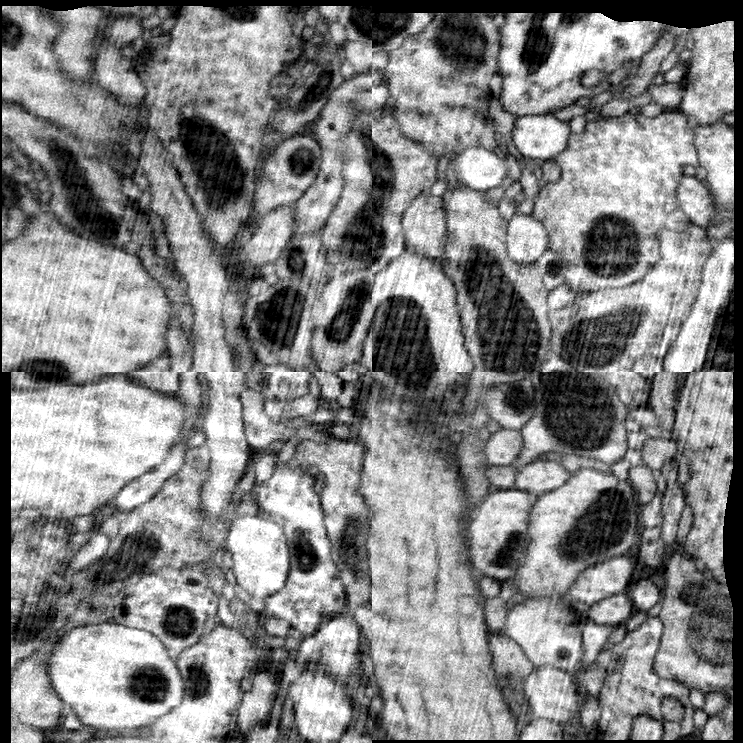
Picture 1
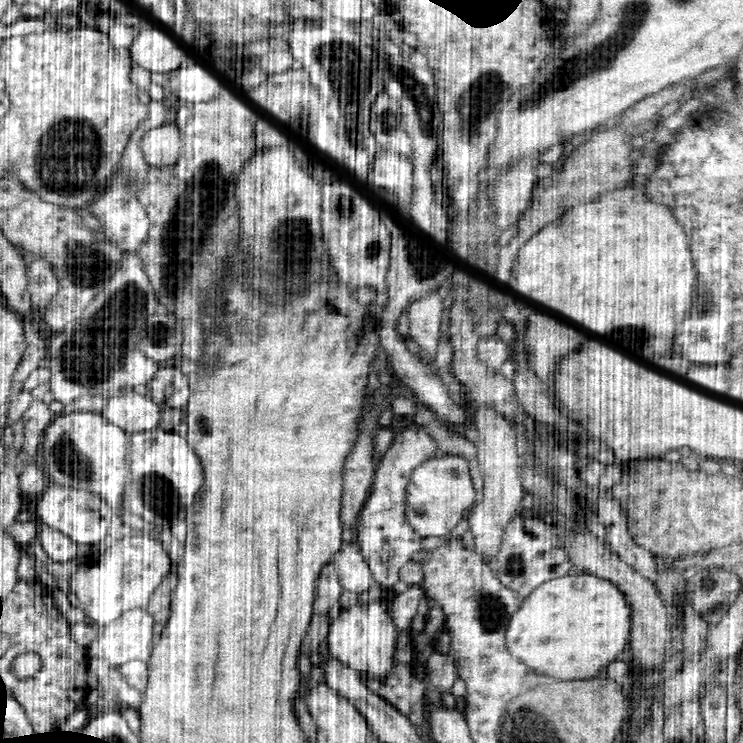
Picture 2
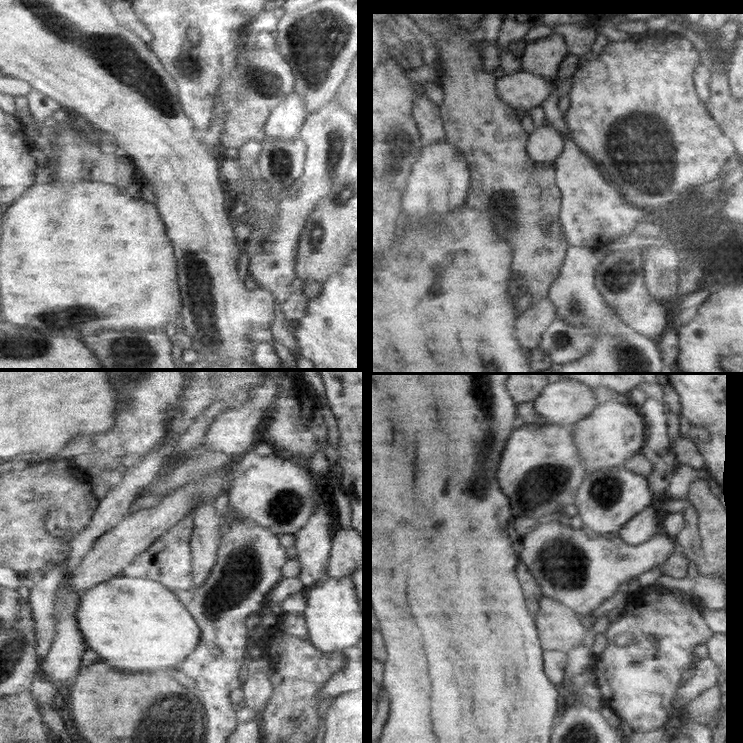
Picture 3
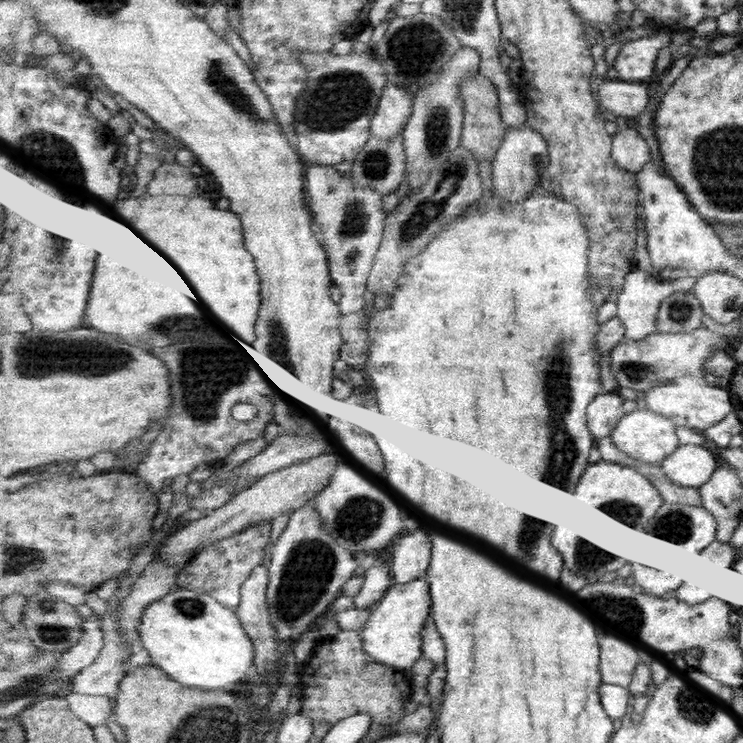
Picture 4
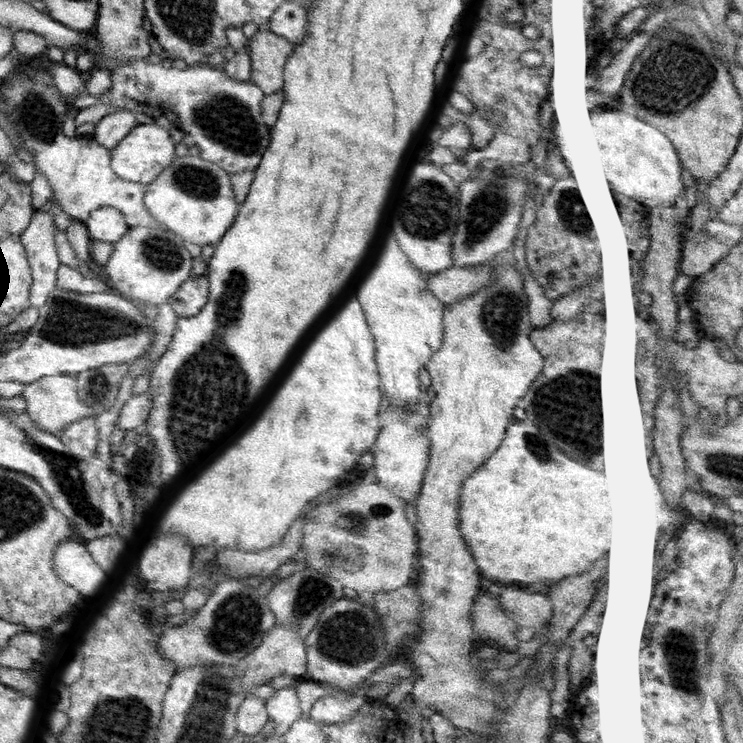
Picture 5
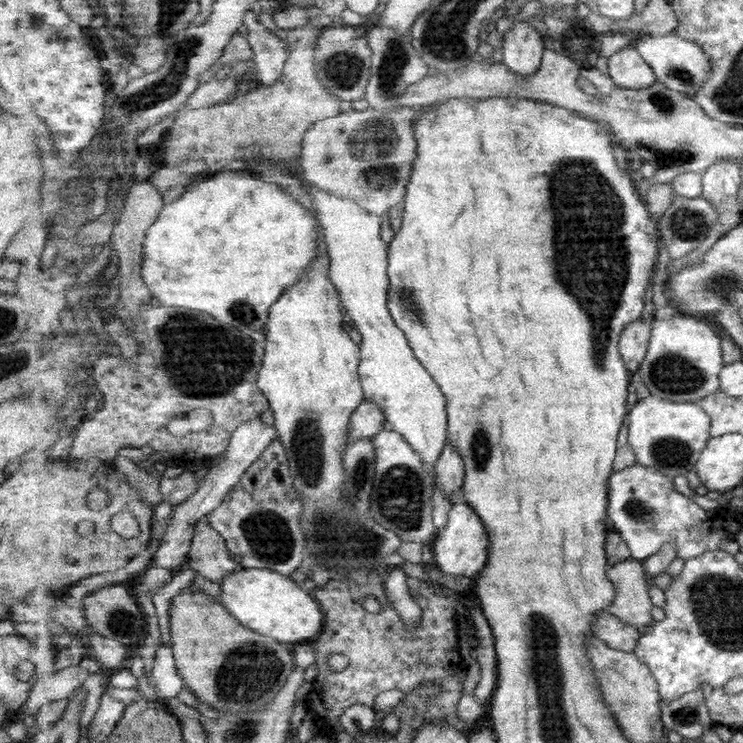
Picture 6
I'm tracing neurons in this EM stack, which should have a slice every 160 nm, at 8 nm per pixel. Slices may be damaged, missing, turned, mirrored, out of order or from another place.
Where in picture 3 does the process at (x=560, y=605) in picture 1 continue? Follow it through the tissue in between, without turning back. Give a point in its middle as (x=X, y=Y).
(x=582, y=572)

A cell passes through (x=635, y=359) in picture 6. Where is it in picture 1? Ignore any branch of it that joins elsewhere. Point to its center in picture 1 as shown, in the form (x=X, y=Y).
(x=505, y=447)

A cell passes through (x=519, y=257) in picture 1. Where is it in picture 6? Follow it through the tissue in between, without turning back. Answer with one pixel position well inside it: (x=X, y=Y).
(x=628, y=69)

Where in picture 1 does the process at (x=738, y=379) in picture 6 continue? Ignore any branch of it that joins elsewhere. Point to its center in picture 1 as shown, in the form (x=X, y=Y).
(x=594, y=517)

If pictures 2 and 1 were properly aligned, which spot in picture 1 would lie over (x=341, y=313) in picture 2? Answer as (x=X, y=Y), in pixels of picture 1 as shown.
(x=366, y=376)

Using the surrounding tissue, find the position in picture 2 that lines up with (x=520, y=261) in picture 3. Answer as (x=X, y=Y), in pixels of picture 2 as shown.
(x=188, y=250)

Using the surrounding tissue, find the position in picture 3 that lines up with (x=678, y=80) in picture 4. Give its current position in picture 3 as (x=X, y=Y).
(x=589, y=65)

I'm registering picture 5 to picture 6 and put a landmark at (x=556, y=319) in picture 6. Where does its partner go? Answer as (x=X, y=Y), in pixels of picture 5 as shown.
(x=264, y=350)

